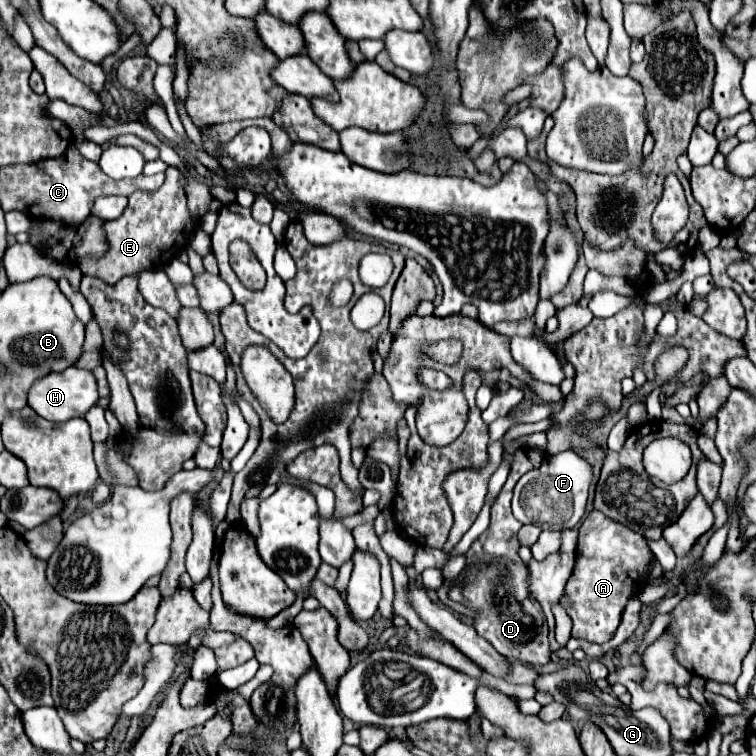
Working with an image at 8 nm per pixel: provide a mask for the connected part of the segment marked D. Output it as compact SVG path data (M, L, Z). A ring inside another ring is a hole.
M518 450L516 452L508 480L504 488L500 490L496 504L492 506L490 528L466 552L468 556L466 568L470 568L468 576L460 586L450 590L452 600L478 610L474 628L482 638L486 638L506 658L532 666L544 665L550 660L548 624L546 624L542 606L536 600L532 600L528 592L528 572L524 570L524 562L518 558L520 542L516 538L516 532L522 528L522 524L512 516L510 500L512 500L512 490L516 482L526 472L538 468L542 460L544 456L538 450Z

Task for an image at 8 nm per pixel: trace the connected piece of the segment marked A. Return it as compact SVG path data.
M592 510L580 526L576 566L566 584L566 592L572 602L568 610L574 622L572 636L596 644L608 642L620 624L626 600L632 594L638 594L638 590L646 584L642 576L650 560L652 552L642 534L612 522L598 510Z

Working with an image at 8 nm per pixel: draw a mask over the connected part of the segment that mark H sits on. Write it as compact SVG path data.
M70 366L64 372L50 372L48 376L36 380L28 392L28 406L42 418L50 422L66 422L76 416L84 416L98 400L96 378L92 372Z

